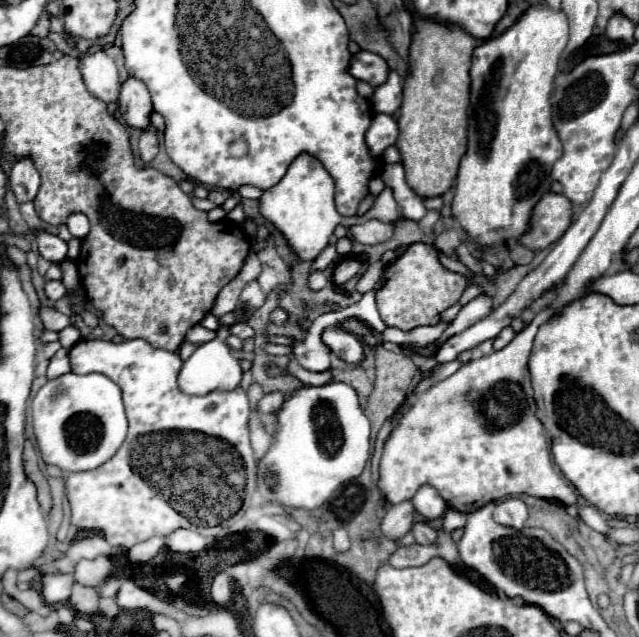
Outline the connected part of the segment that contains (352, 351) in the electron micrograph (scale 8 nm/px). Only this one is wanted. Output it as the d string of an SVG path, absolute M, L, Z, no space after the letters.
M331 326L331 328L323 330L321 340L335 356L345 360L347 364L359 364L363 360L363 346L349 332L343 332L343 330Z

